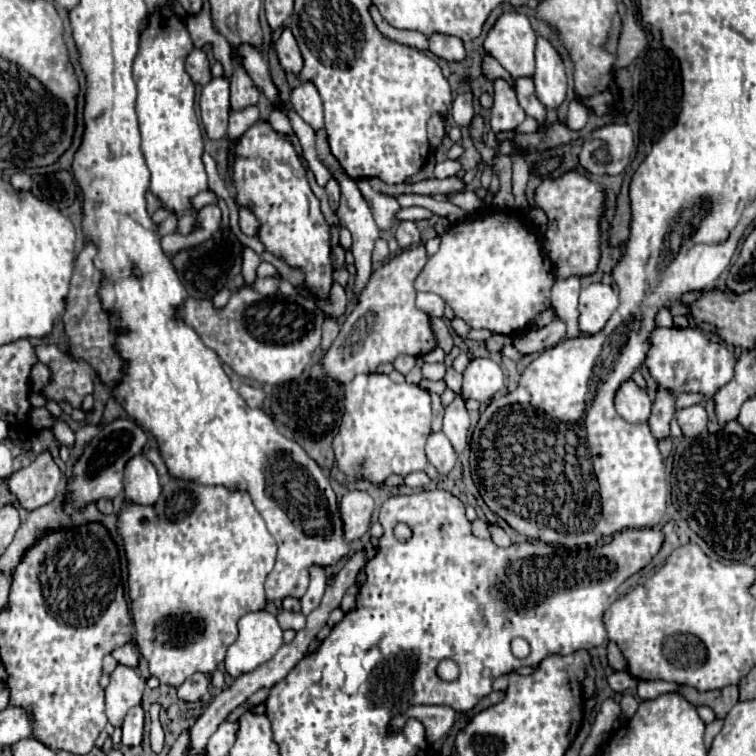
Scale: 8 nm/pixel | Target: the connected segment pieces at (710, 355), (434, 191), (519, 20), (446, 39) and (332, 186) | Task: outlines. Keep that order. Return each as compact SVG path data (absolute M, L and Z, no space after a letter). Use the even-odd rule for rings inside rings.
M696 327L656 329L646 359L646 367L660 387L668 387L674 393L700 393L706 399L714 397L716 391L734 377L734 365L736 355L730 351L728 357L726 345L710 341L704 331Z
M448 177L448 179L426 179L414 185L402 185L402 187L382 187L380 179L370 179L370 185L378 193L386 193L392 197L404 195L404 193L418 193L418 195L452 195L464 189L464 183L458 177Z
M504 13L488 33L484 47L514 79L520 79L534 75L536 39L526 15Z
M432 33L428 37L428 43L430 43L430 51L434 55L438 55L442 59L448 59L448 61L460 61L466 55L462 41L458 37L452 37L452 35Z
M330 179L326 185L326 193L330 197L330 207L336 211L338 209L338 201L340 201L340 187L336 183L336 179Z

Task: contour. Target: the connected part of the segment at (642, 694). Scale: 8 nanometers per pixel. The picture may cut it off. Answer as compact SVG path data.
M640 681L638 683L638 697L648 701L648 699L656 699L658 695L672 693L674 689L676 689L676 683L668 683L668 681Z

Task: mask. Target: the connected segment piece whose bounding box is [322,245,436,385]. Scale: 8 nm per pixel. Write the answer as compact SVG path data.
M424 245L404 249L390 263L376 269L360 293L360 301L352 315L344 321L340 335L330 345L322 359L324 375L344 385L358 373L374 373L378 365L392 363L398 355L420 357L436 347L434 333L430 329L430 317L414 305L416 289L414 279L426 265L428 255Z

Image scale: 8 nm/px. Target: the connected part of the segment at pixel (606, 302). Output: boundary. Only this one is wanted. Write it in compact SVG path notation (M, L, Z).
M592 283L580 293L580 331L598 333L618 307L618 293L604 283Z

